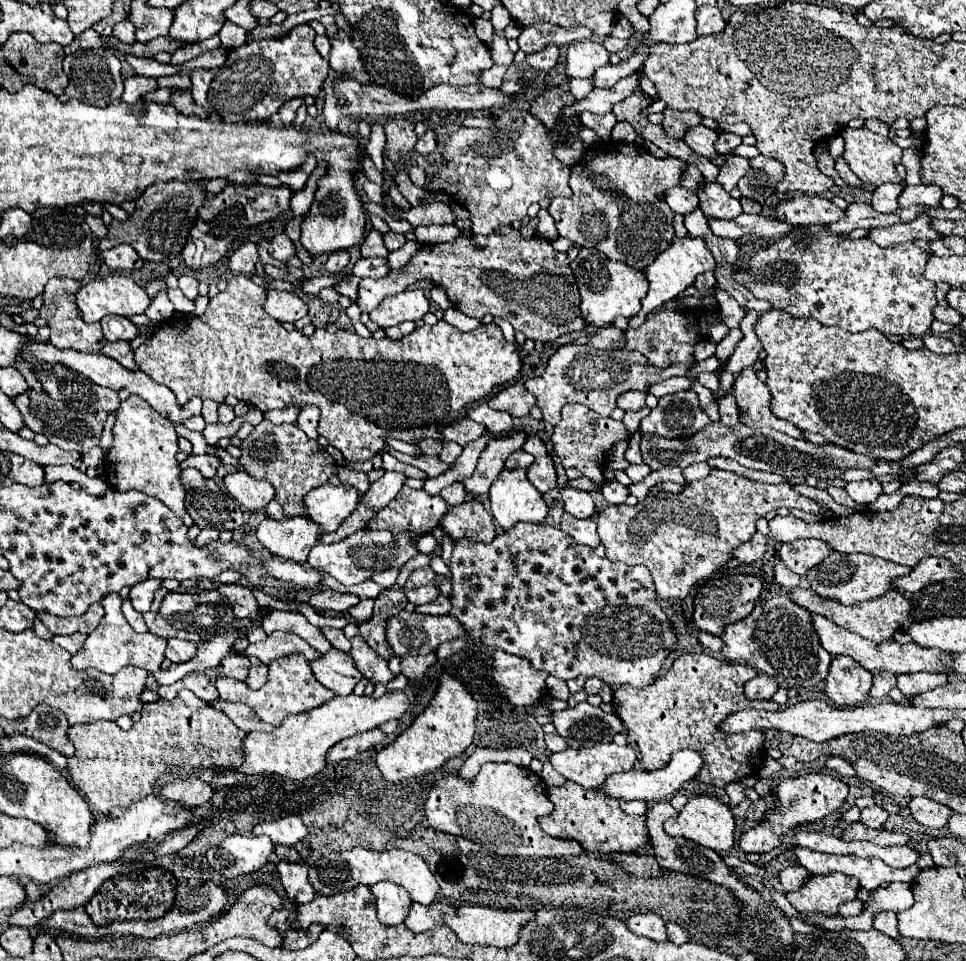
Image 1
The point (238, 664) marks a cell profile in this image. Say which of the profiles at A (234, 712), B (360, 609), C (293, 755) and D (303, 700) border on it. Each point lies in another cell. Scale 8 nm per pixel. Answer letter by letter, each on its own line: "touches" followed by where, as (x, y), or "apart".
A: apart
B: apart
C: apart
D: touches (233, 678)

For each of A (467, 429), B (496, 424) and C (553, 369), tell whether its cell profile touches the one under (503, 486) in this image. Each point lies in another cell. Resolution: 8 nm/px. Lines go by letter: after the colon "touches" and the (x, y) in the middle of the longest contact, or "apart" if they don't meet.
A: apart
B: apart
C: apart

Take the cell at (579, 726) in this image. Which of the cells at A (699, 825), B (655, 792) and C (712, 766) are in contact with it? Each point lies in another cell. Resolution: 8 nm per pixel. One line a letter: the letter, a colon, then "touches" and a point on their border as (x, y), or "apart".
A: apart
B: apart
C: touches (621, 721)

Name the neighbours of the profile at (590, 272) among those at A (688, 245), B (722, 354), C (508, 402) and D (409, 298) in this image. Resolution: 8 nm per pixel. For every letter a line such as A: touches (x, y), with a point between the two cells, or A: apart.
A: touches (644, 295)
B: apart
C: apart
D: apart

